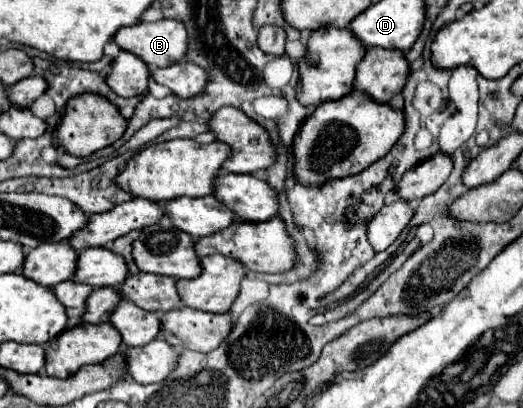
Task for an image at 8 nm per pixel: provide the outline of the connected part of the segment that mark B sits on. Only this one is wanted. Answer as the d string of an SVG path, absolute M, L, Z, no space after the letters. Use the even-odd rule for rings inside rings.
M159 20L119 28L113 40L121 50L133 52L147 66L171 66L185 58L187 32L179 20Z

